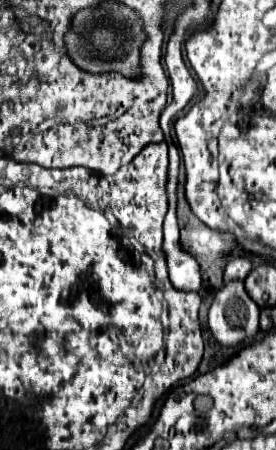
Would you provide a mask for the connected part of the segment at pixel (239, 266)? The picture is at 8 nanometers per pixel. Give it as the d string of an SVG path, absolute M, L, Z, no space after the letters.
M235 258L225 268L225 282L229 280L245 280L245 276L251 272L251 262L247 258Z

